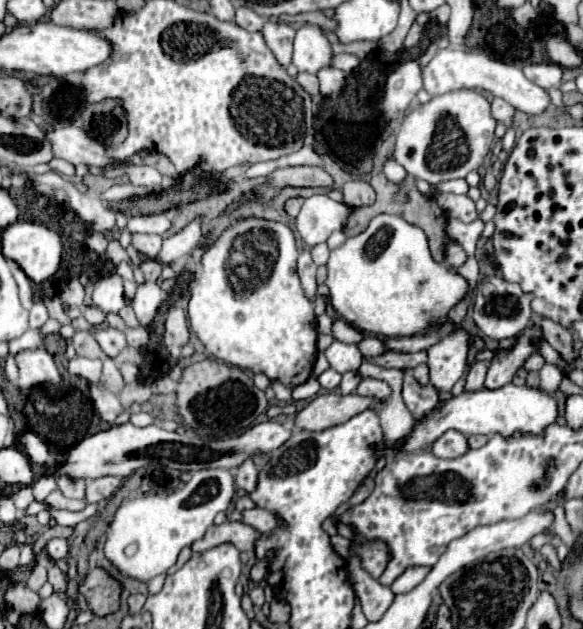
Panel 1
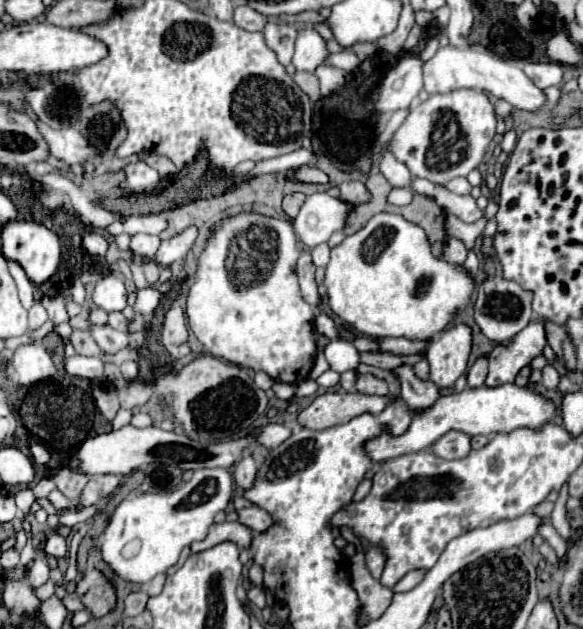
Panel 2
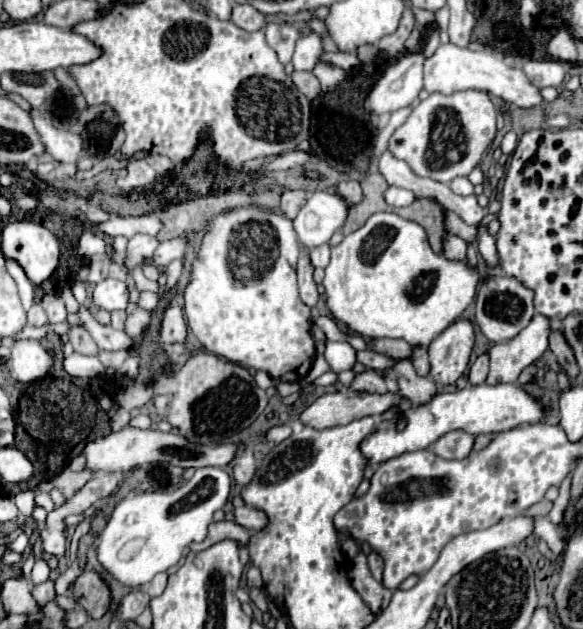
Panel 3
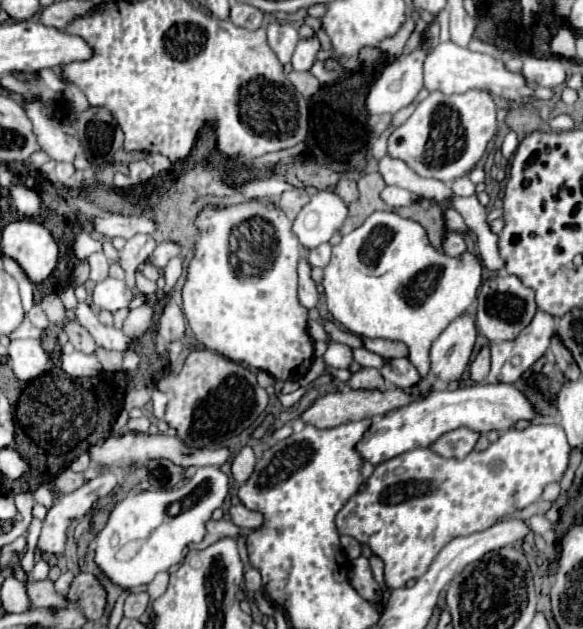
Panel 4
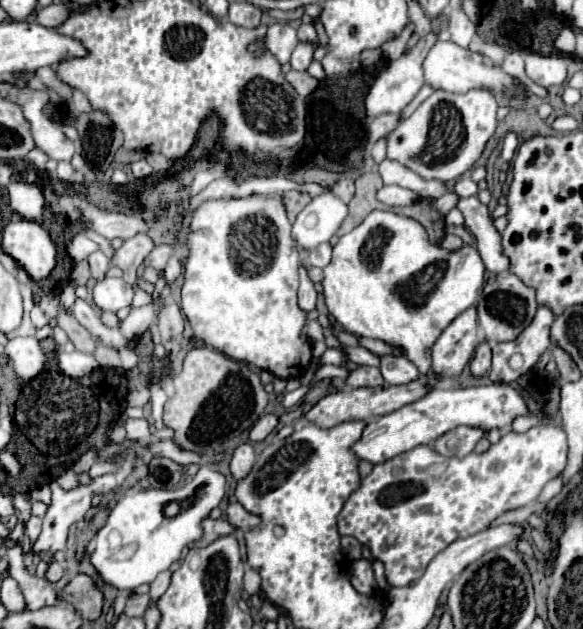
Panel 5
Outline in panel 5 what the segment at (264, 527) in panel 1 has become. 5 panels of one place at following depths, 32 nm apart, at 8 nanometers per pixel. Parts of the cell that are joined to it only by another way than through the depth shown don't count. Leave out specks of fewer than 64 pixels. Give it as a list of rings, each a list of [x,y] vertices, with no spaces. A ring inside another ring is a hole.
[[[228,504],[228,508],[226,508],[226,518],[228,518],[228,522],[232,524],[232,526],[236,526],[236,528],[242,528],[242,530],[246,530],[246,528],[250,528],[250,526],[256,526],[258,522],[260,522],[260,518],[258,516],[254,516],[254,514],[250,514],[250,512],[246,512],[240,504]]]

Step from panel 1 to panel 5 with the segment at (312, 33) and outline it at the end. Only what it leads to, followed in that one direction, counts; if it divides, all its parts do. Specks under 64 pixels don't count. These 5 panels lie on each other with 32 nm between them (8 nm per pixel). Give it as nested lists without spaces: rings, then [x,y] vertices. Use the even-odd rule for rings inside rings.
[[[300,42],[300,44],[294,48],[292,58],[290,58],[292,70],[306,70],[308,64],[312,62],[312,52],[314,52],[314,46],[312,46],[312,44]]]

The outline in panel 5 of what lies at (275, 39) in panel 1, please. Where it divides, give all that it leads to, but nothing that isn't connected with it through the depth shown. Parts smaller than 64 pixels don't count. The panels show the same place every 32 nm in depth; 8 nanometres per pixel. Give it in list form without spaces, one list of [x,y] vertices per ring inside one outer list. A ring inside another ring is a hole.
[[[270,24],[268,26],[268,34],[266,34],[266,46],[268,50],[278,58],[280,64],[290,60],[292,50],[298,44],[298,36],[296,30],[290,24]]]

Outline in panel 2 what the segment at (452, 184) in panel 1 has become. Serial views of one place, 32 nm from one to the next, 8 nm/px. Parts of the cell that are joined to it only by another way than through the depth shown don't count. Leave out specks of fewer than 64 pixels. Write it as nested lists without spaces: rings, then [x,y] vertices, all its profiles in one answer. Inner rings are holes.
[[[454,178],[452,182],[446,184],[446,188],[452,190],[454,194],[470,194],[472,192],[472,186],[470,186],[470,182],[466,178]]]

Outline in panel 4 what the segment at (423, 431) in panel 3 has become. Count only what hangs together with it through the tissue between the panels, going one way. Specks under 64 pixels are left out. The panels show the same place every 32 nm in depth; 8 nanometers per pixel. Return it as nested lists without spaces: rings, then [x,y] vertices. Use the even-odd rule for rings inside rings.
[[[476,384],[456,390],[432,390],[428,394],[428,418],[406,418],[406,420],[378,420],[378,424],[372,424],[362,440],[356,444],[356,452],[372,462],[374,466],[380,462],[386,462],[402,452],[430,446],[434,440],[438,440],[442,434],[466,426],[470,430],[488,434],[490,430],[506,430],[516,420],[530,420],[536,412],[530,406],[528,398],[514,388],[512,384]]]

